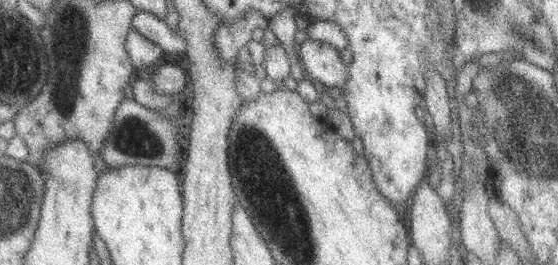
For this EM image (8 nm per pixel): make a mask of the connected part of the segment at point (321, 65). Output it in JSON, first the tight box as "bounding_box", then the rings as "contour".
{"bounding_box":[297,40,347,92],"contour":[[[304,40],[297,44],[298,60],[306,78],[317,80],[339,92],[347,79],[347,66],[340,59],[338,50],[314,40]]]}

